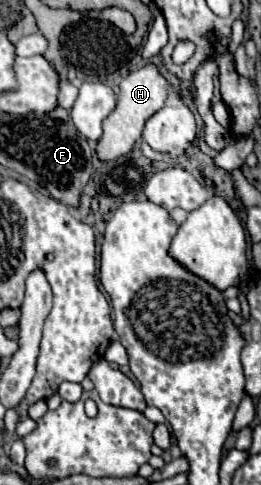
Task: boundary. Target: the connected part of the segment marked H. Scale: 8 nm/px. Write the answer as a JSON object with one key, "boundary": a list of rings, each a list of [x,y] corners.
{"boundary":[[[146,64],[144,68],[130,72],[120,82],[120,94],[118,94],[118,104],[114,112],[104,120],[104,136],[98,142],[98,158],[102,162],[108,162],[130,152],[136,140],[142,136],[146,120],[166,104],[166,100],[170,98],[170,92],[172,92],[170,82],[162,76],[162,72],[154,64]]]}

